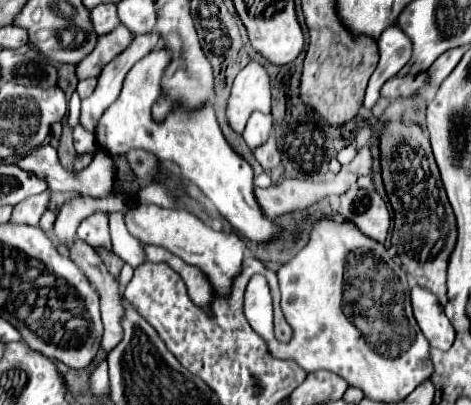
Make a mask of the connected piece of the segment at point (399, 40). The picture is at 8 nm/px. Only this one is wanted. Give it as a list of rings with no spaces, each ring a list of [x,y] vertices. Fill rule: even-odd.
[[[390,27],[380,35],[378,51],[380,51],[380,63],[366,87],[366,97],[364,97],[366,109],[372,109],[372,105],[378,101],[380,87],[408,63],[412,55],[412,41],[400,27]]]

